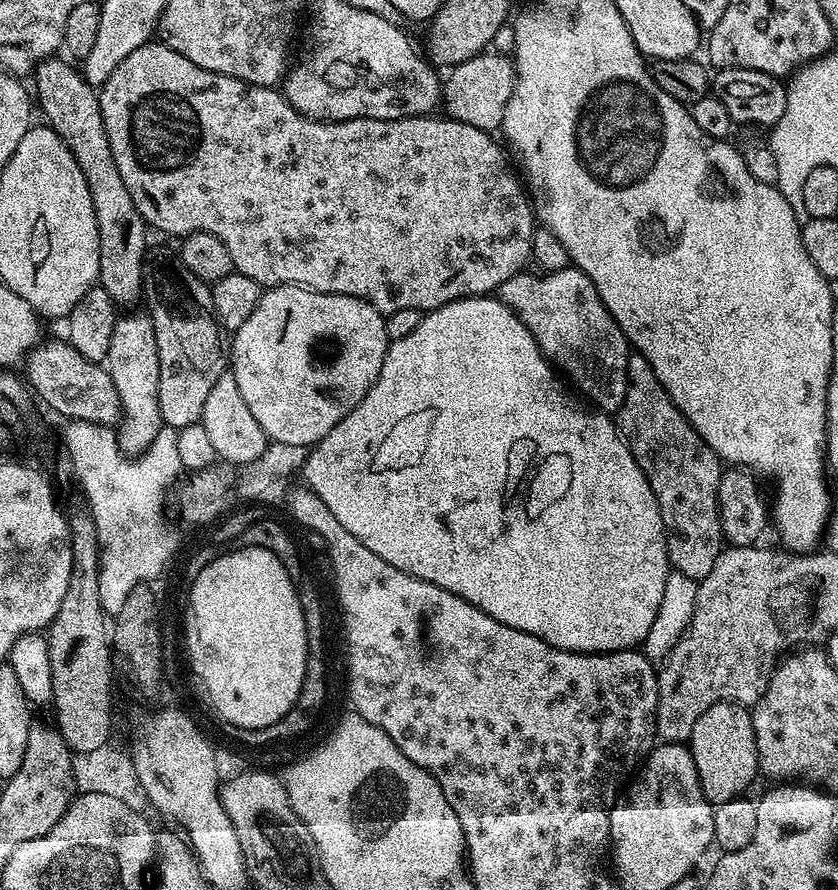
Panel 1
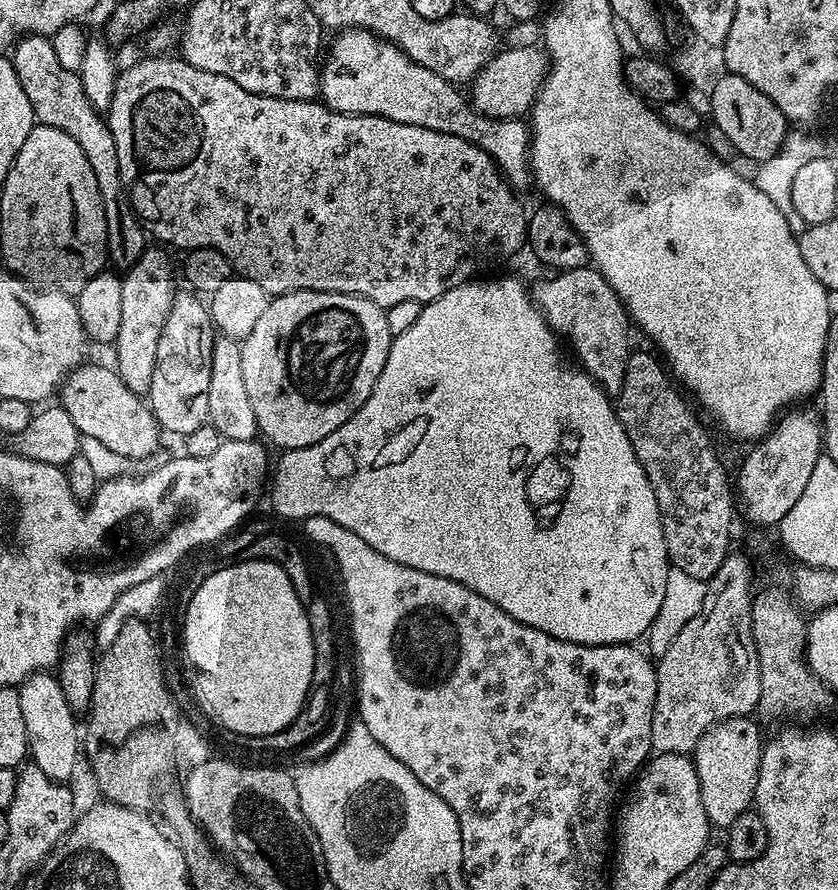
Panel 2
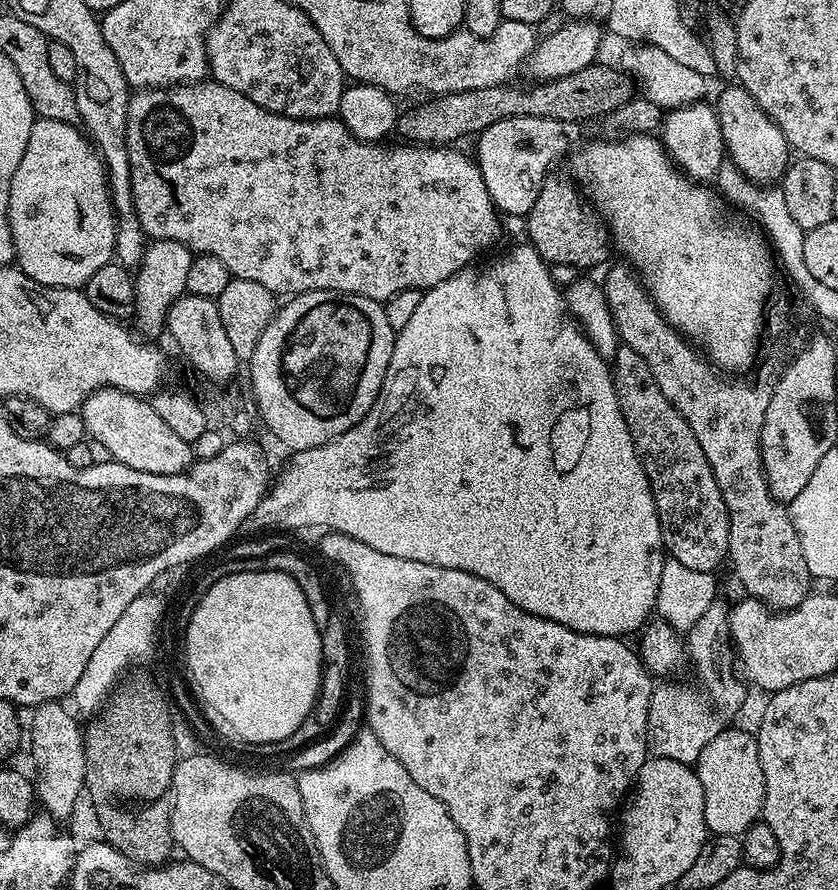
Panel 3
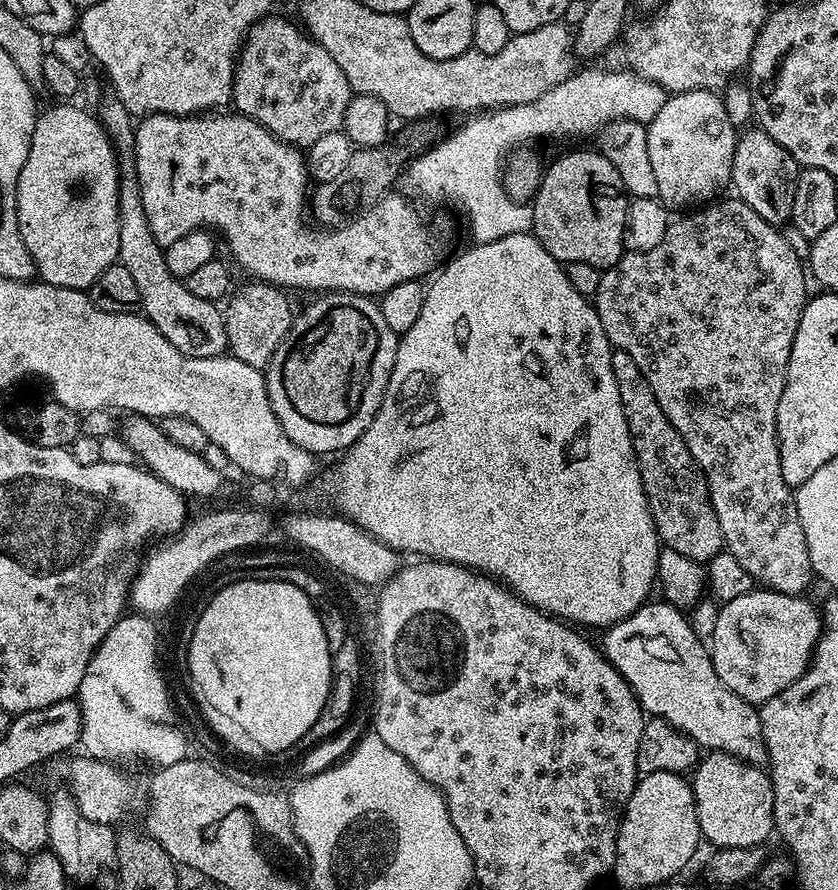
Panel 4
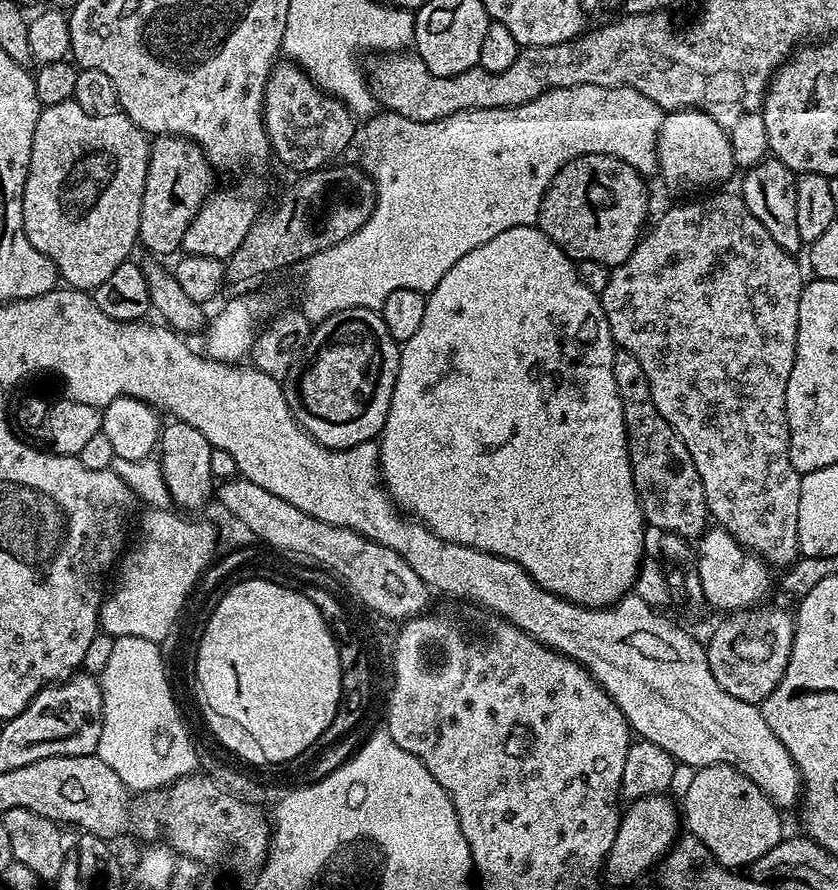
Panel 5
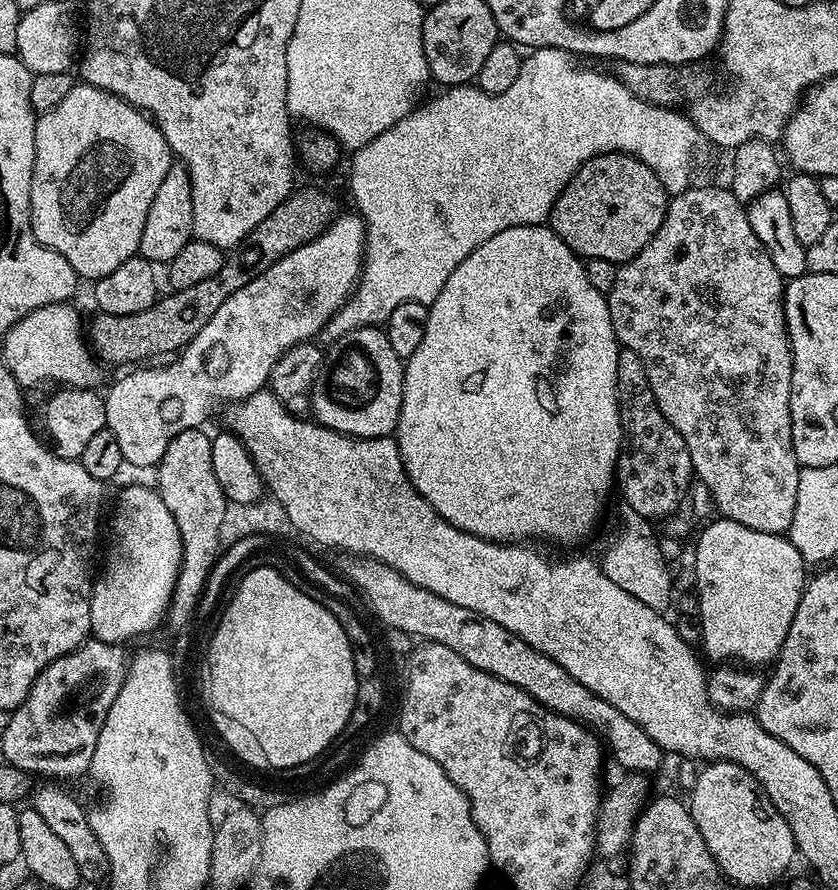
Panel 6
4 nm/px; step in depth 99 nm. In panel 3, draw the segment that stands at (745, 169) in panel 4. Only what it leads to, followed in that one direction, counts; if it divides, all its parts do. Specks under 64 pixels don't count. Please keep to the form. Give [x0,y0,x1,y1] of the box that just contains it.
[714,86,790,186]

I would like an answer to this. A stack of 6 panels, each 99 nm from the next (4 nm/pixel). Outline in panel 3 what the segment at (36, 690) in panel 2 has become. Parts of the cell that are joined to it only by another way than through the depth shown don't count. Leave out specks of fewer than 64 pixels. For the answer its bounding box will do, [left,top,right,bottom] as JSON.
[30,701,85,822]

